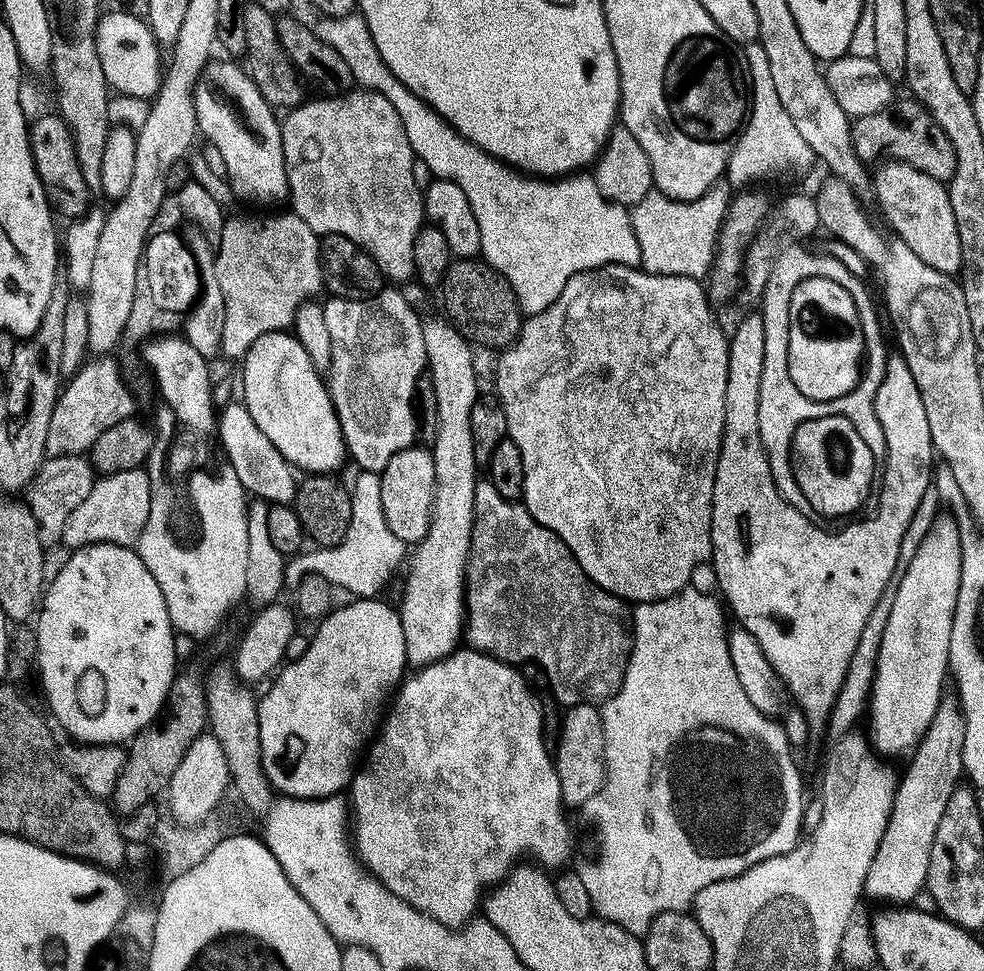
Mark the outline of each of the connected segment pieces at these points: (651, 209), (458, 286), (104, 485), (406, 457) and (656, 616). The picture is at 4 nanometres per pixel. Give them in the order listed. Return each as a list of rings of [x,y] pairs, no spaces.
[[[647,194],[637,204],[627,205],[626,212],[640,246],[640,264],[643,271],[656,276],[682,276],[705,279],[707,269],[692,268],[699,250],[715,249],[715,238],[721,221],[716,219],[704,226],[704,216],[696,212],[697,205],[683,200],[674,200],[667,194]]]
[[[476,258],[453,259],[448,265],[448,272],[444,275],[443,288],[444,308],[448,311],[449,316],[447,316],[447,319],[459,329],[465,340],[476,346],[481,344],[484,348],[503,350],[520,337],[520,326],[522,323],[520,304],[516,300],[514,290],[508,285],[508,279],[501,276],[491,264],[481,262]]]
[[[135,468],[109,476],[101,475],[90,494],[86,494],[86,502],[66,518],[63,547],[75,550],[88,544],[135,545],[150,518],[153,477],[146,473],[144,468]]]
[[[413,446],[394,454],[390,462],[386,462],[383,472],[379,473],[382,486],[382,512],[386,514],[386,524],[405,546],[415,546],[422,538],[426,538],[426,530],[430,530],[432,521],[432,503],[436,497],[436,471],[431,451],[424,446]]]
[[[685,590],[667,600],[651,600],[649,604],[636,604],[631,613],[632,621],[632,653],[626,666],[626,674],[615,696],[603,701],[600,717],[604,727],[604,784],[594,794],[590,811],[592,824],[600,835],[600,853],[596,860],[578,868],[578,874],[590,894],[593,913],[599,919],[609,920],[620,928],[626,929],[630,935],[640,938],[648,931],[652,920],[663,912],[678,912],[687,909],[692,899],[706,886],[719,880],[734,878],[742,874],[750,866],[762,862],[766,858],[774,858],[786,854],[796,847],[801,839],[800,823],[804,820],[804,784],[800,781],[800,768],[796,765],[794,749],[786,738],[783,727],[773,717],[764,716],[754,710],[750,698],[742,691],[738,682],[738,674],[734,674],[734,666],[728,653],[728,637],[723,620],[725,613],[704,592]]]

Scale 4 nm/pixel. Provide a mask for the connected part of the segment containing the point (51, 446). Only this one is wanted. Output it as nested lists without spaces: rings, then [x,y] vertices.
[[[108,354],[89,359],[63,385],[50,417],[45,450],[48,456],[79,456],[87,453],[98,437],[106,434],[110,426],[129,419],[136,408],[136,400],[120,377],[120,368]]]

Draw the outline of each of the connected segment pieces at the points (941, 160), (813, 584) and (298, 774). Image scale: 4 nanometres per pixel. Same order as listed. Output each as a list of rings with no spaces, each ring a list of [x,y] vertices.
[[[912,98],[907,99],[900,105],[899,103],[895,105],[896,116],[900,120],[895,120],[894,117],[888,116],[887,111],[882,111],[873,116],[861,116],[851,125],[852,145],[857,158],[865,162],[876,159],[879,161],[880,152],[884,158],[888,158],[891,157],[888,155],[901,145],[905,149],[905,159],[912,167],[930,174],[935,180],[945,182],[951,180],[956,169],[956,155],[946,134],[936,125],[936,121],[932,119],[923,104]]]
[[[759,311],[752,312],[733,332],[730,332],[728,341],[728,377],[726,378],[726,422],[724,423],[724,433],[722,434],[722,446],[720,447],[720,457],[718,458],[718,470],[716,471],[716,482],[714,484],[714,498],[712,499],[712,558],[710,568],[716,571],[716,580],[720,583],[720,592],[728,599],[727,611],[736,615],[735,623],[744,628],[762,646],[762,654],[774,666],[774,670],[780,676],[780,681],[784,684],[787,695],[794,699],[795,707],[804,711],[804,716],[808,719],[809,729],[823,729],[828,723],[832,707],[843,686],[843,680],[847,674],[847,667],[858,646],[859,635],[862,634],[863,627],[866,626],[867,619],[870,618],[871,611],[877,606],[882,598],[883,591],[886,590],[890,576],[894,574],[895,564],[899,558],[899,548],[902,546],[902,538],[906,535],[907,527],[910,526],[911,519],[922,502],[923,495],[929,492],[934,484],[934,449],[930,438],[930,422],[926,419],[926,406],[922,406],[922,394],[914,382],[914,374],[910,374],[907,364],[903,359],[896,358],[890,366],[885,367],[884,376],[880,380],[880,385],[876,391],[876,417],[882,426],[884,435],[884,454],[882,461],[882,479],[879,481],[880,492],[875,497],[874,507],[870,514],[855,521],[848,522],[839,530],[829,530],[820,525],[807,520],[794,505],[789,504],[784,499],[772,477],[772,471],[768,465],[768,455],[764,452],[764,443],[760,440],[760,427],[758,426],[758,406],[760,405],[760,383],[762,382],[762,366],[764,365],[764,317]]]
[[[356,598],[348,602],[352,604],[333,607],[319,621],[320,629],[316,637],[313,635],[309,639],[306,654],[285,663],[271,681],[273,684],[269,686],[268,693],[259,697],[258,730],[262,738],[260,761],[264,777],[281,797],[322,800],[326,796],[343,793],[354,775],[352,755],[365,751],[381,723],[390,697],[405,679],[404,668],[409,667],[409,662],[406,642],[402,638],[400,614],[393,605],[391,608],[382,601],[380,598]]]

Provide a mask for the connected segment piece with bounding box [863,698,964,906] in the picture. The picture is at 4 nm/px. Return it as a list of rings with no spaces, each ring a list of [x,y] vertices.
[[[941,699],[934,718],[930,718],[930,726],[925,730],[924,737],[910,753],[912,761],[909,762],[908,769],[904,776],[902,772],[899,777],[888,825],[882,834],[882,842],[878,842],[878,854],[874,854],[874,862],[870,862],[870,870],[864,879],[863,895],[867,899],[869,896],[872,900],[889,900],[887,903],[892,906],[904,906],[916,894],[925,891],[930,866],[930,846],[934,846],[934,834],[938,830],[942,813],[946,811],[946,802],[950,802],[950,794],[954,794],[964,772],[964,713],[955,699],[948,699]]]

